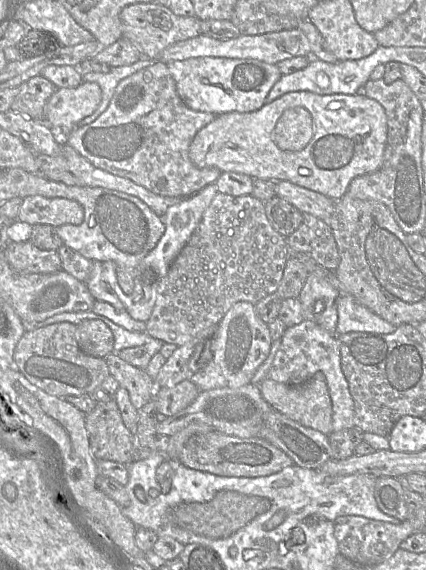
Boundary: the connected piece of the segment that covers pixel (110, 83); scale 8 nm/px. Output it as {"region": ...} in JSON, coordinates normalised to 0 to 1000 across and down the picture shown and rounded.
{"region":[[[333,100],[326,107],[282,118],[263,118],[254,126],[211,126],[204,130],[192,130],[192,139],[197,144],[223,144],[239,158],[239,174],[228,191],[209,204],[192,209],[181,223],[192,223],[207,219],[223,212],[254,188],[256,179],[268,165],[268,160],[279,147],[279,144],[317,126],[329,125],[362,111],[371,105],[359,105],[354,102]]]}

